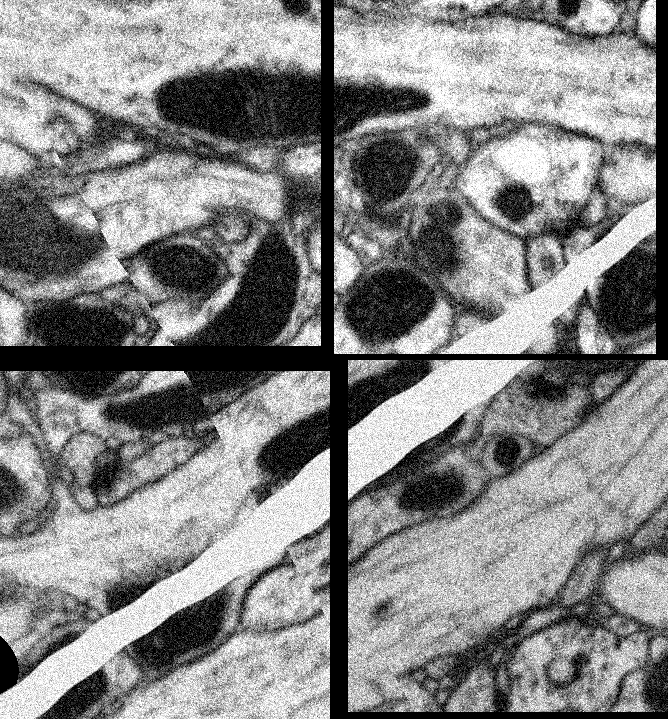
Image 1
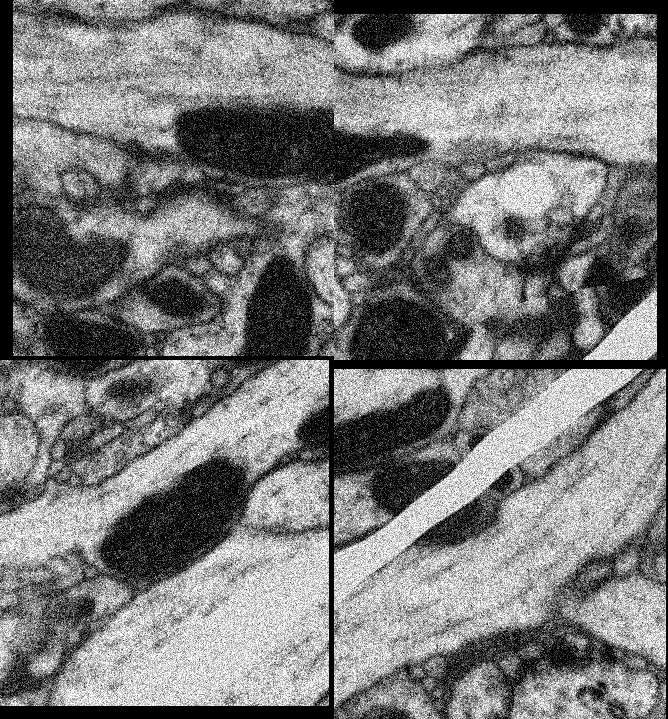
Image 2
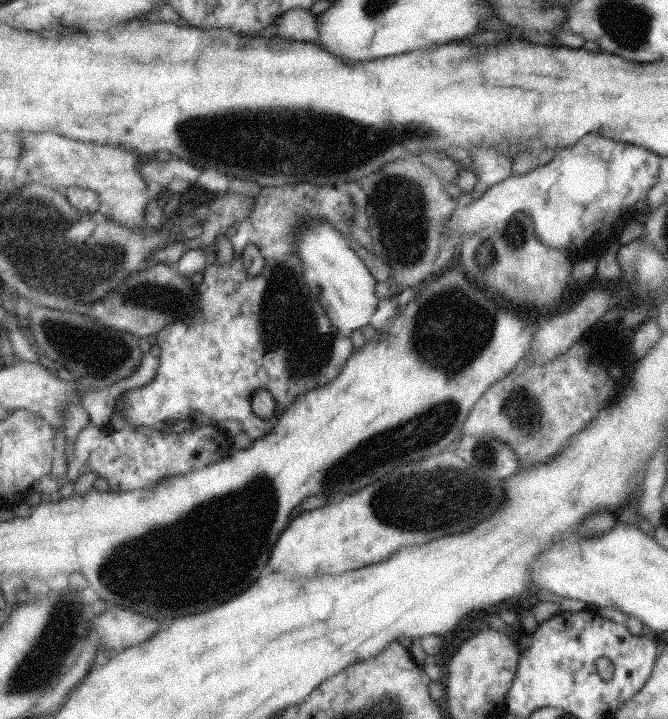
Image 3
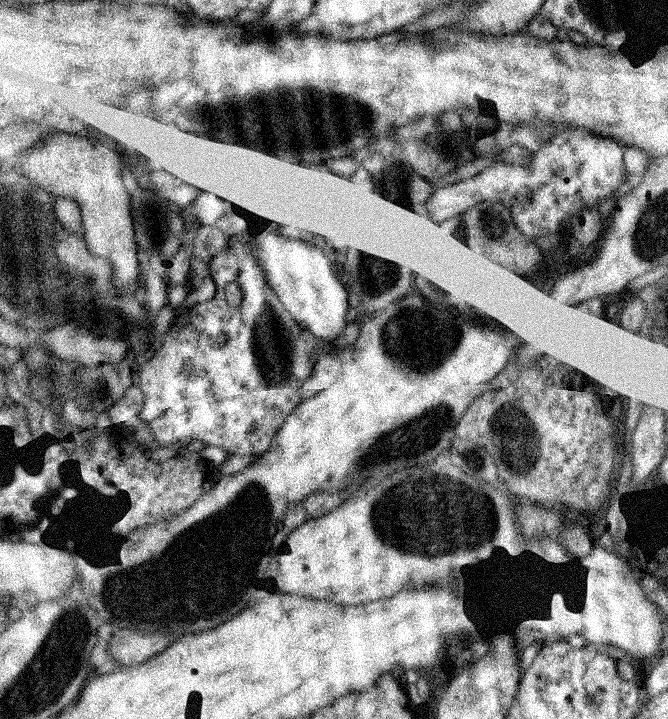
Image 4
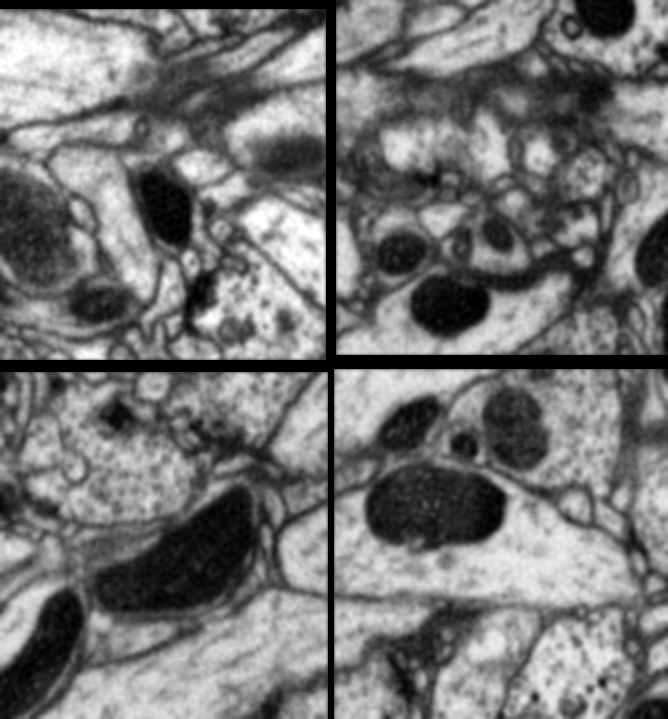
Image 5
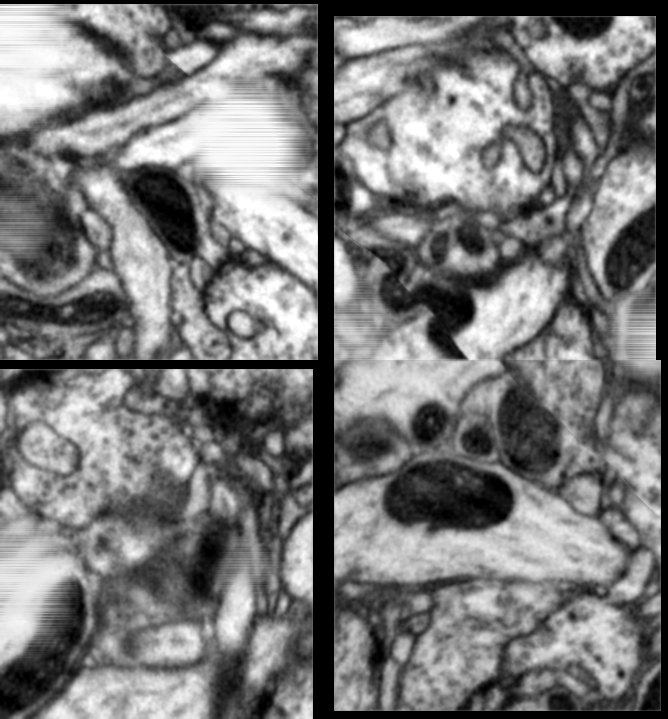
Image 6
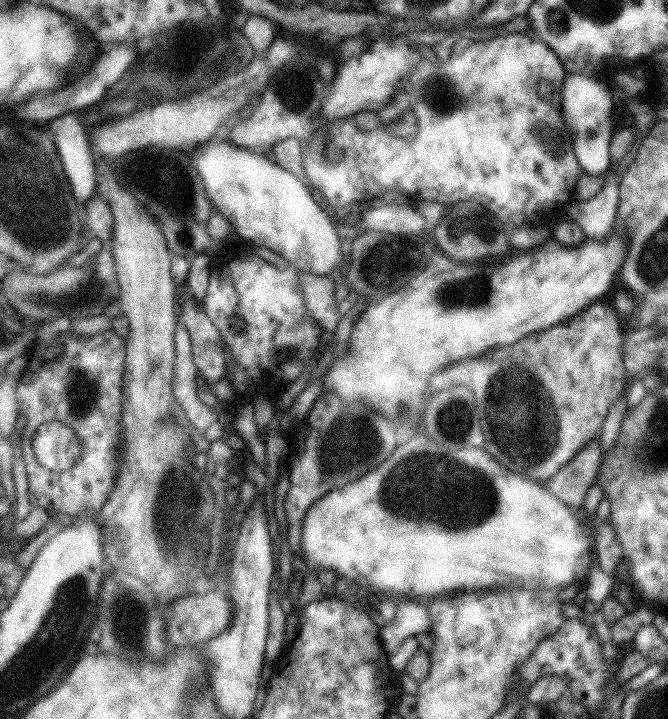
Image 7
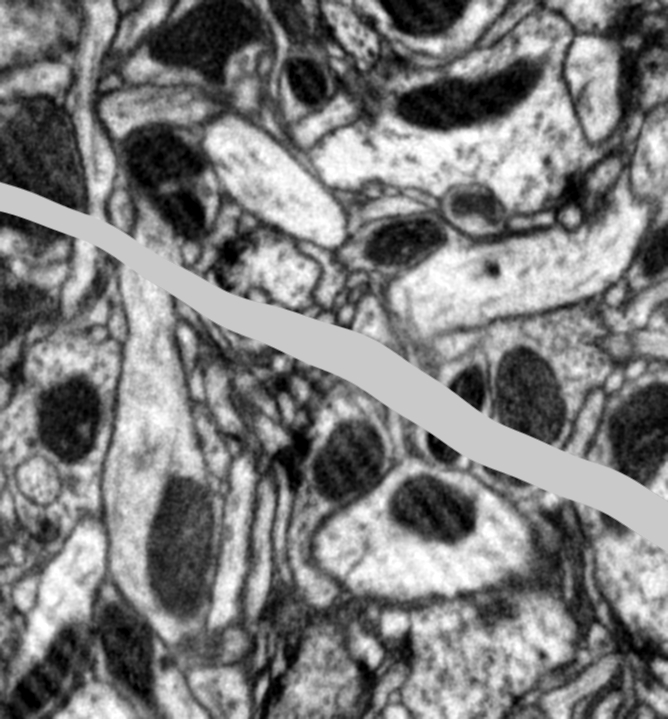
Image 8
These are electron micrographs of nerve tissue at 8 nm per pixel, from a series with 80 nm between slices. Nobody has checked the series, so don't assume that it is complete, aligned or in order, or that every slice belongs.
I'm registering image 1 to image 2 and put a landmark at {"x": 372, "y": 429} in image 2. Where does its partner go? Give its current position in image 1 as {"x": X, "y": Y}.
{"x": 356, "y": 393}

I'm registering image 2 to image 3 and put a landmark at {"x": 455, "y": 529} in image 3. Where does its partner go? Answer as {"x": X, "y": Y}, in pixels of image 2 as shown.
{"x": 464, "y": 545}

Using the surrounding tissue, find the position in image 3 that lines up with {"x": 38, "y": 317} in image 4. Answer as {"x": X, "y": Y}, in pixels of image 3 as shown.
{"x": 56, "y": 290}

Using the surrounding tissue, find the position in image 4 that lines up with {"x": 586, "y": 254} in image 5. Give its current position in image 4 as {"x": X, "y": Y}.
{"x": 581, "y": 239}

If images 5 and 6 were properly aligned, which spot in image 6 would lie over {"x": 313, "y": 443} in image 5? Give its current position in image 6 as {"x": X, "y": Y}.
{"x": 342, "y": 429}

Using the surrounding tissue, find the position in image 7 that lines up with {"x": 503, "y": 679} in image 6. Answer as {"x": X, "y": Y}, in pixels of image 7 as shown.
{"x": 507, "y": 708}

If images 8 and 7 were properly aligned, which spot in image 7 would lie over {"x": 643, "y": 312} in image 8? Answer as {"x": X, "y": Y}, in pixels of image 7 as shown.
{"x": 647, "y": 312}

